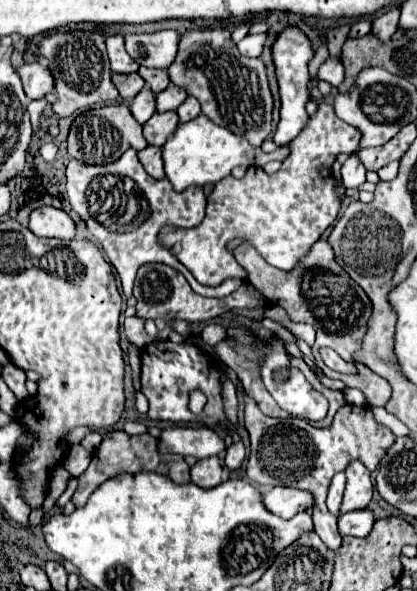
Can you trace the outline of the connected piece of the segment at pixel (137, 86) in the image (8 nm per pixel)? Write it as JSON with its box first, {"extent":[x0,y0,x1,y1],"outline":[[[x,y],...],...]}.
{"extent":[112,73,144,101],"outline":[[[114,73],[112,83],[116,85],[120,97],[126,101],[134,99],[140,93],[140,89],[144,87],[144,79],[138,73],[128,73],[128,75],[116,75]]]}

